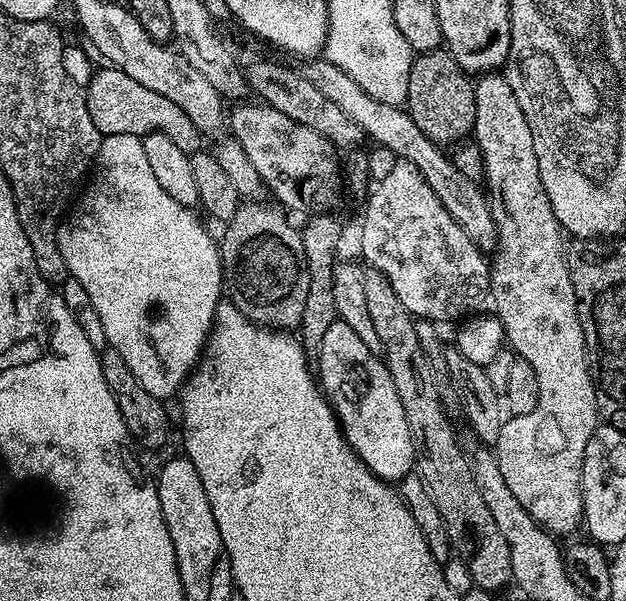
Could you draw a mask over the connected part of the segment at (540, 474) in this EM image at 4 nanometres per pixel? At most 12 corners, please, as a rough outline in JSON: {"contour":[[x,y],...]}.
{"contour":[[479,75],[492,306],[538,376],[498,472],[553,535],[584,516],[598,425],[565,239],[530,124]]}

